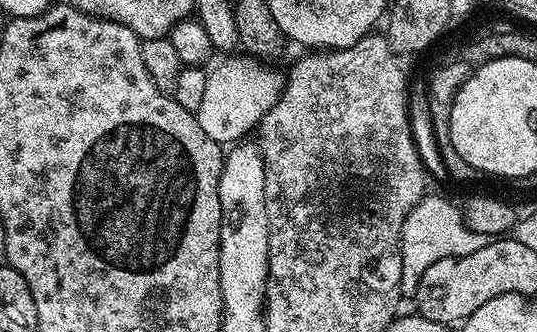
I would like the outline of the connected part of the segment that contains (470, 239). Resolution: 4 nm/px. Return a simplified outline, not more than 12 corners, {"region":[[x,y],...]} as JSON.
{"region":[[423,196],[402,231],[402,296],[428,266],[476,254],[487,236],[450,198]]}

